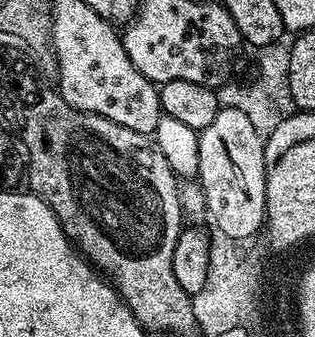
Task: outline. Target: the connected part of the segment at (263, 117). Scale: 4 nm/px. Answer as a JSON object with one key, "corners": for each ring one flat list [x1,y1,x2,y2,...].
{"corners":[[286,33,279,41,260,48,257,55,257,76,250,83,242,87,225,85,220,88,219,98,222,107,234,107,239,113,244,113,247,121,255,125,255,129,262,133,268,133,279,125,289,115,294,114,295,104,291,97,289,86,289,74,291,73,291,49,293,48,294,36]]}

